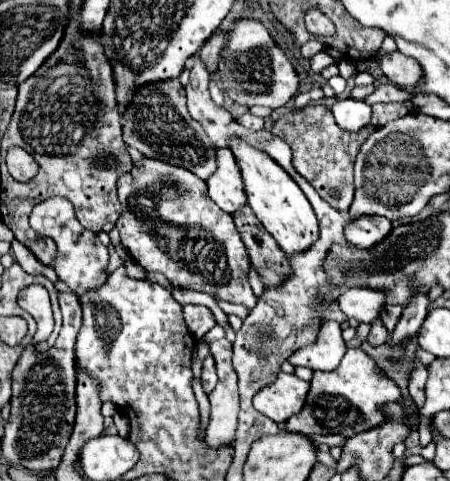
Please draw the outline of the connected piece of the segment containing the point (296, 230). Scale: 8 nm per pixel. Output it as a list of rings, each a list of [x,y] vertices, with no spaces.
[[[232,138],[232,152],[242,172],[248,206],[262,222],[262,226],[274,236],[274,240],[286,254],[300,254],[310,250],[318,240],[318,220],[300,186],[268,154],[254,150],[254,146],[246,146],[246,142],[238,138]]]

